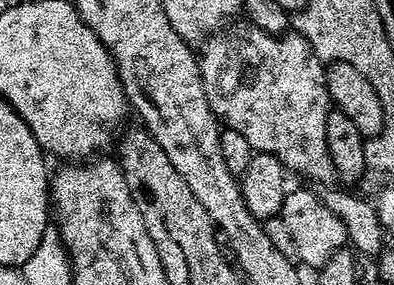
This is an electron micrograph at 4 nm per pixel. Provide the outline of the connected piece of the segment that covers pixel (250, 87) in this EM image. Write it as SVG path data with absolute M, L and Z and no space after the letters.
M244 21L235 25L226 35L216 33L203 42L198 57L203 91L212 113L225 128L245 136L253 152L272 154L289 172L304 173L315 183L335 182L338 174L326 147L330 102L325 62L316 56L309 41L299 32L275 36Z

